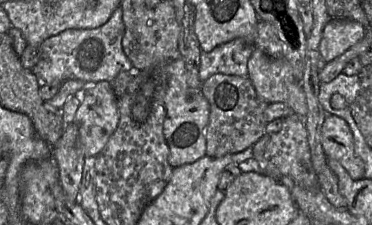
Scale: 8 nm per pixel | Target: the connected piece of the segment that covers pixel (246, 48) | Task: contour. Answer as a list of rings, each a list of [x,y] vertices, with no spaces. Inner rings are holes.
[[[237,38],[217,46],[209,53],[202,51],[200,80],[203,83],[217,73],[239,77],[248,76],[248,61],[255,49],[253,43]]]

